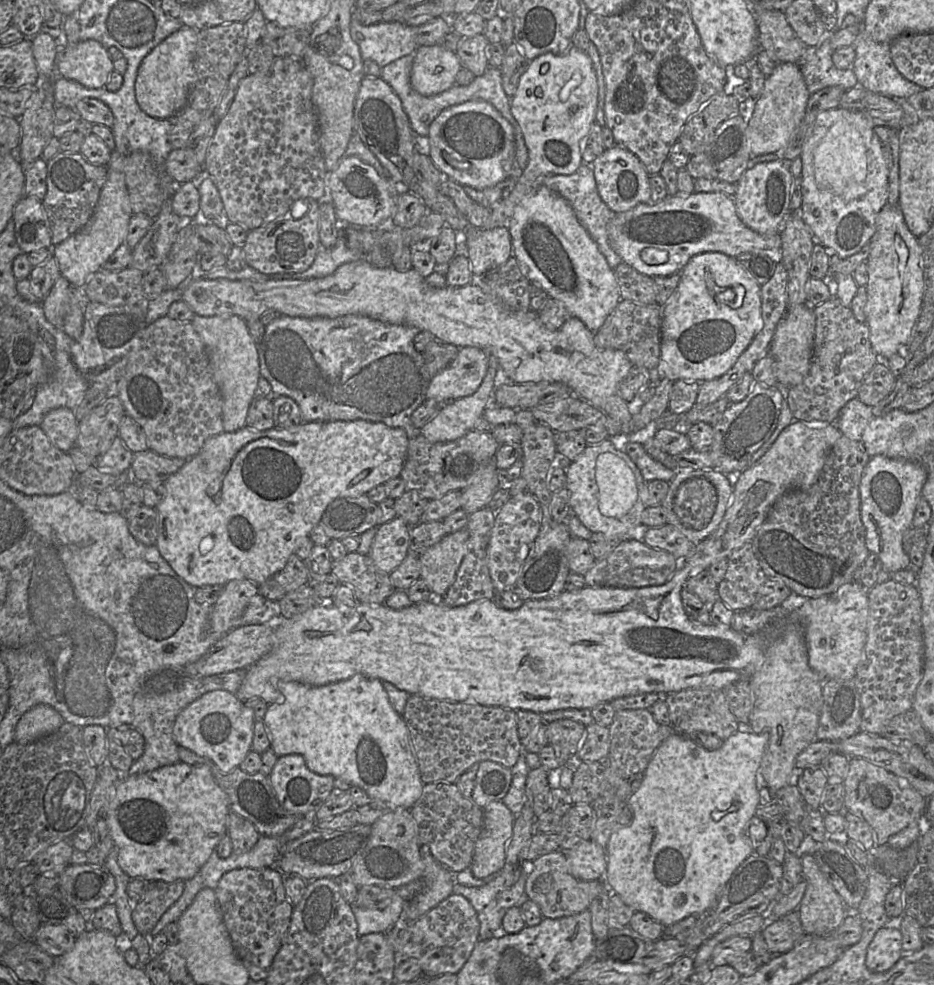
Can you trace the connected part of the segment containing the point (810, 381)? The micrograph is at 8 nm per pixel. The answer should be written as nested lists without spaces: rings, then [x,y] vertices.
[[[831,297],[813,309],[816,325],[810,369],[802,383],[787,389],[786,398],[795,420],[835,424],[844,406],[857,397],[864,379],[880,358],[872,348],[868,325],[856,319],[851,307],[846,307],[838,298]]]

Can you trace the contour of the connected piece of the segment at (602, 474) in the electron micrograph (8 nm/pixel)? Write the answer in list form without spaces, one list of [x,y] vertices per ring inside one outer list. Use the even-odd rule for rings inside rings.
[[[613,453],[598,456],[595,478],[598,506],[604,516],[621,517],[639,497],[639,487],[632,470],[622,458]]]

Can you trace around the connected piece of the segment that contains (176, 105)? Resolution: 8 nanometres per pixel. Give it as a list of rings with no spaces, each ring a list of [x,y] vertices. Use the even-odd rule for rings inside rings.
[[[182,26],[143,59],[135,81],[135,97],[140,109],[156,119],[168,119],[187,104],[190,90],[195,82],[194,58],[199,31]]]

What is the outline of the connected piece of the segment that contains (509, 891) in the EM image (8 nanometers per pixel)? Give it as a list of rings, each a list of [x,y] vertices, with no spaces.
[[[523,866],[521,876],[511,887],[505,887],[502,874],[480,887],[454,884],[453,894],[467,898],[477,913],[480,940],[494,938],[495,931],[502,928],[502,920],[508,909],[520,907],[524,901],[530,900],[525,893],[526,878]]]

